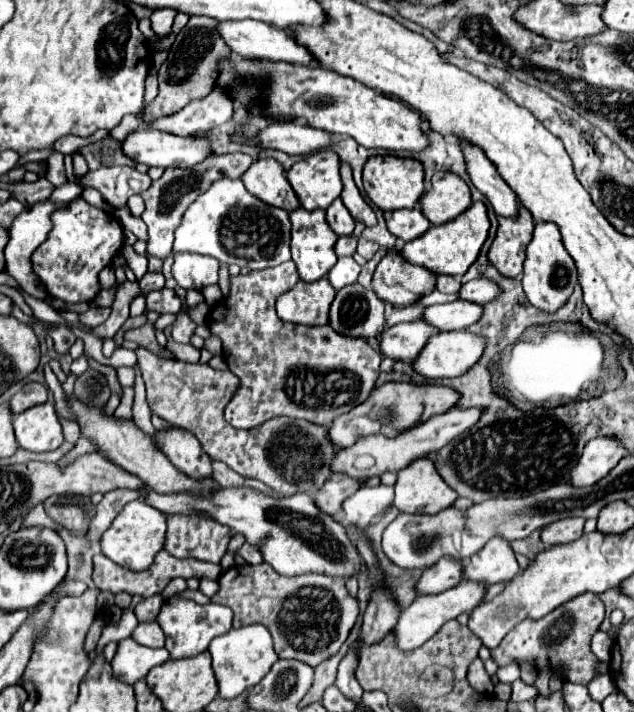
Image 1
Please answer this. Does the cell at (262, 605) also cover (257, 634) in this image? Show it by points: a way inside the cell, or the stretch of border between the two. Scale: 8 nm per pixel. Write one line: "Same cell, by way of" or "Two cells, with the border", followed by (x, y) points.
Two cells, with the border (232, 627), (242, 628), (243, 626), (253, 624), (263, 624), (271, 633), (278, 659)

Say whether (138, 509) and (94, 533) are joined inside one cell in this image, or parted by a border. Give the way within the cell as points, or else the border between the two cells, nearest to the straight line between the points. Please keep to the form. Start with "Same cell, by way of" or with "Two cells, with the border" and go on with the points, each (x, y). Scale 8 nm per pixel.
Two cells, with the border (98, 542), (102, 533), (109, 528), (113, 520), (119, 515), (119, 512), (129, 502), (140, 497)

